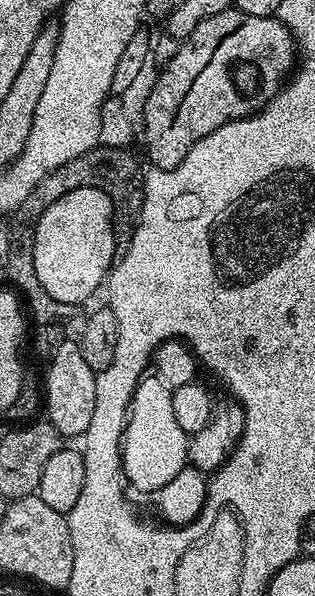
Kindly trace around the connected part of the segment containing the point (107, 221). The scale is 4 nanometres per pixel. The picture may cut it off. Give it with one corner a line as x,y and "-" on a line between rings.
73,187
73,191
58,196
34,224
38,235
35,269
40,271
40,279
56,305
84,303
99,287
101,290
110,274
110,261
118,255
116,231
112,228
112,198
102,189

